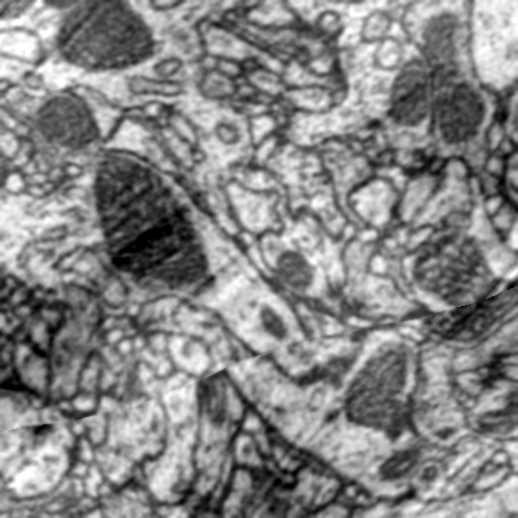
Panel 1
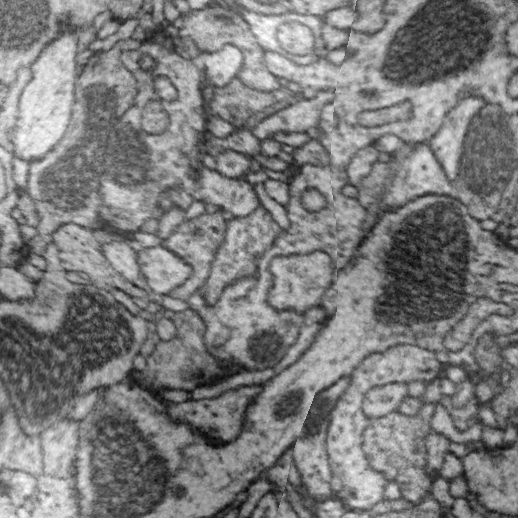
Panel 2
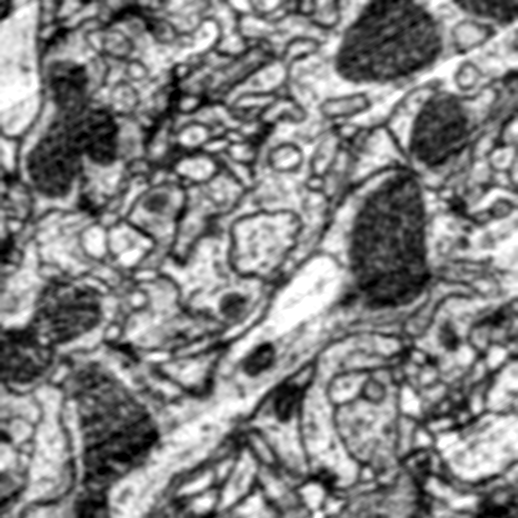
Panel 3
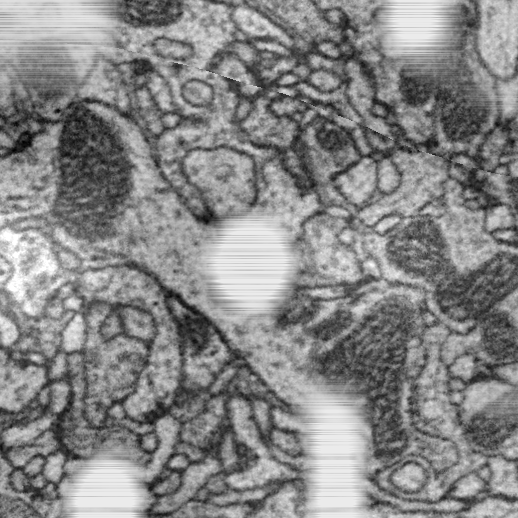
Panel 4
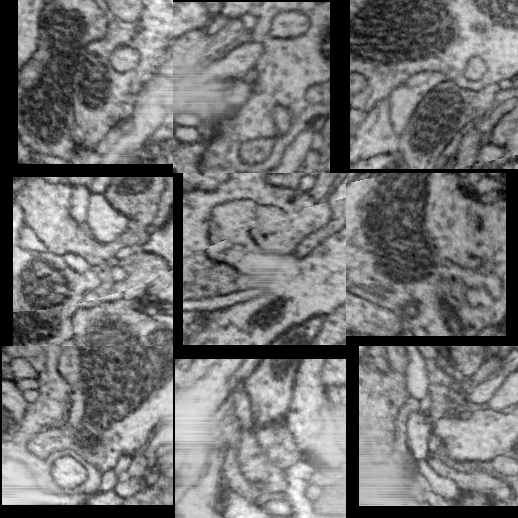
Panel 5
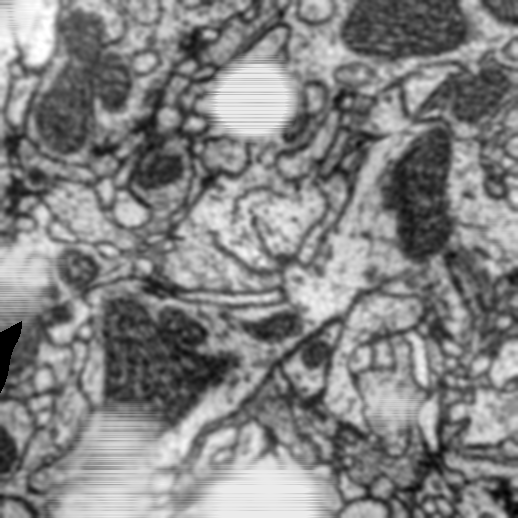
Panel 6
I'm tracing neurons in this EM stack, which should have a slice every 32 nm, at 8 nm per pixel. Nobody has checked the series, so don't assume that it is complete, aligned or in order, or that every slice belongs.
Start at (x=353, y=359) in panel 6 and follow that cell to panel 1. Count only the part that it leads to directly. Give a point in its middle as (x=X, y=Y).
(x=182, y=353)

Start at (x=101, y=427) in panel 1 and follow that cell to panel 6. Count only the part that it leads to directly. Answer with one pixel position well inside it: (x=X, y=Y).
(x=409, y=472)

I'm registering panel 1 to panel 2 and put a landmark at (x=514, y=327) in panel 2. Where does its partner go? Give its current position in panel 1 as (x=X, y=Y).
(x=53, y=287)

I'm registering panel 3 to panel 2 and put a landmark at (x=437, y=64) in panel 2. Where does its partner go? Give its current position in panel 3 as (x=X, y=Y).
(x=388, y=63)

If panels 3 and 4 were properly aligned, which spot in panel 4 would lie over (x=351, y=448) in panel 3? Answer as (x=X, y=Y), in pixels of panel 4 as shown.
(x=131, y=383)

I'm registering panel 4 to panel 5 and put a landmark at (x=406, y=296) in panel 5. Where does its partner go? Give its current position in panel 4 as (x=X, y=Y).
(x=75, y=250)

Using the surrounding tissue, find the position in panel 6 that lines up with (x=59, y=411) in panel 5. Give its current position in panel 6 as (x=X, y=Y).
(x=67, y=438)

